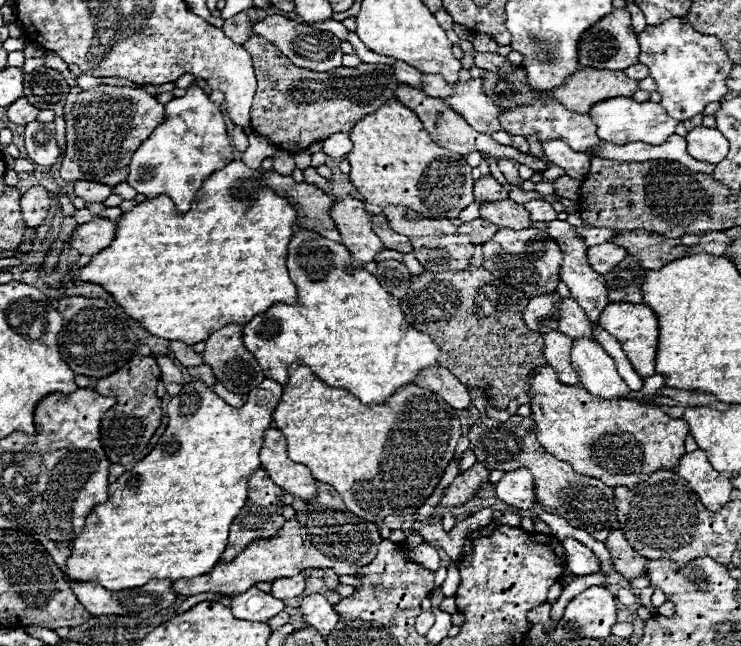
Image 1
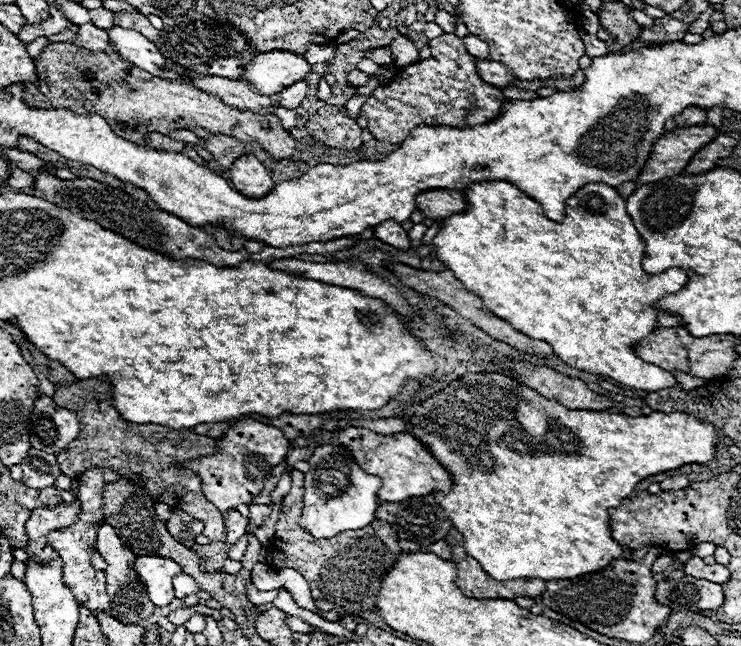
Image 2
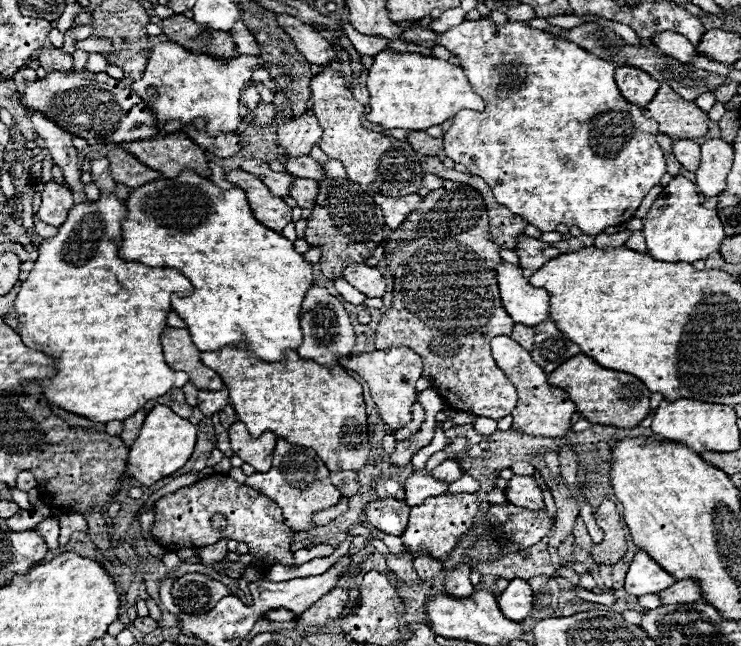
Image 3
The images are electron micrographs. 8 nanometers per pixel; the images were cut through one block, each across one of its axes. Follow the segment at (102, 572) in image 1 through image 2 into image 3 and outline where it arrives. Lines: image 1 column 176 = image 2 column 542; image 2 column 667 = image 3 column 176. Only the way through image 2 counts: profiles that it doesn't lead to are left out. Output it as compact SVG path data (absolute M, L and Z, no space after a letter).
M156 406L144 420L144 426L140 430L140 436L130 446L130 474L140 480L146 486L152 486L154 482L174 474L180 470L192 456L196 446L196 428L186 418L180 418L176 412L172 412L168 406Z

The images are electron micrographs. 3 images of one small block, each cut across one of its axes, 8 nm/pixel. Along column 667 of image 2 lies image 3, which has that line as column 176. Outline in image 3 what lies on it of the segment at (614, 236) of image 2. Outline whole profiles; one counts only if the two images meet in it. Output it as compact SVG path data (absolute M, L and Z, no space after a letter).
M98 158L98 160L92 160L92 178L94 178L94 184L98 186L100 190L100 198L96 202L84 202L82 206L72 206L70 214L68 214L68 220L58 228L58 234L54 238L46 238L42 240L40 244L40 256L38 260L34 262L34 270L28 274L28 278L22 282L20 286L20 292L16 296L16 314L18 314L18 334L21 339L24 340L24 344L29 348L40 350L48 356L52 356L58 359L58 374L50 380L40 380L38 384L42 386L42 392L44 392L44 398L48 400L48 404L52 406L58 406L58 408L64 408L68 412L74 412L78 416L86 416L90 418L92 422L112 422L112 420L126 420L128 416L132 416L134 412L138 412L148 400L152 398L158 398L158 396L164 396L166 392L170 392L172 388L182 388L186 382L188 382L188 374L186 372L176 372L172 370L166 362L164 362L164 354L162 354L162 342L160 342L160 334L168 328L166 324L166 318L168 318L168 312L172 310L170 306L170 296L172 292L178 294L178 296L188 296L188 288L190 288L190 294L194 294L194 286L184 278L182 272L178 270L160 270L160 268L150 268L150 266L144 266L144 264L138 264L138 262L126 262L118 256L118 242L122 242L122 218L128 216L126 212L126 204L124 200L118 200L116 194L114 194L114 188L116 188L116 182L110 178L108 174L108 162L106 158Z

